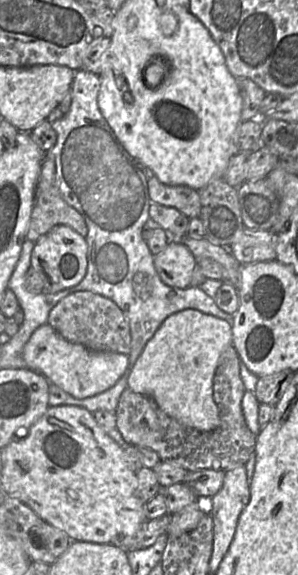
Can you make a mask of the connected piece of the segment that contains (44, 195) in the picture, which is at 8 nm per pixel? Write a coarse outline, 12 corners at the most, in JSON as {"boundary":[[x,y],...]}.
{"boundary":[[55,158],[41,166],[26,239],[56,225],[84,238],[83,216],[60,195]]}

